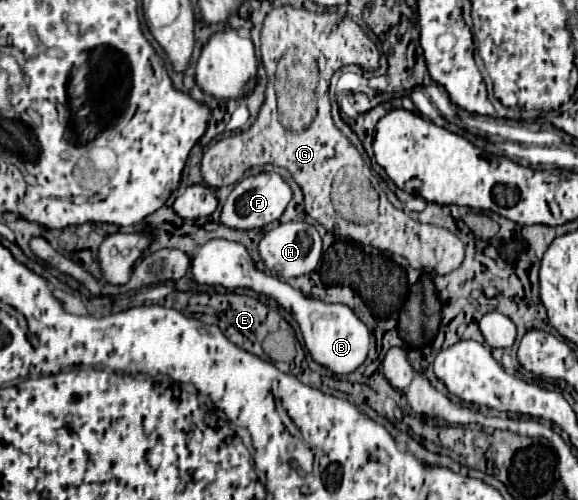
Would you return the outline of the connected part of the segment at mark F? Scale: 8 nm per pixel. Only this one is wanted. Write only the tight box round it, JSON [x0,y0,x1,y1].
[220,172,292,230]

